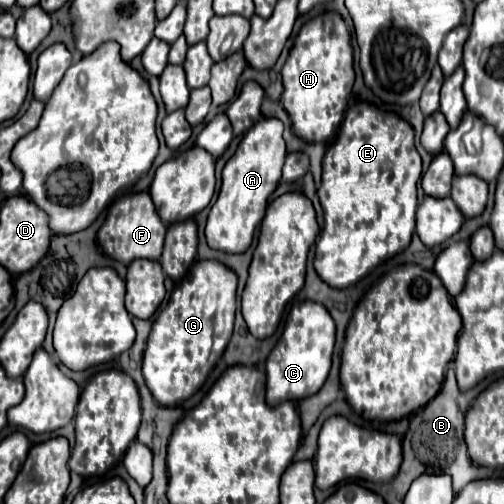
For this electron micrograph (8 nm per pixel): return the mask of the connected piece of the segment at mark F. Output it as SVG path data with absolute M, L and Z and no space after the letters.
M131 193L131 195L123 195L119 199L115 199L115 203L109 207L107 211L107 219L103 223L103 227L97 233L97 241L101 245L101 249L129 265L135 259L159 259L161 251L163 251L163 239L165 239L165 225L161 223L155 205L151 201L149 193Z

